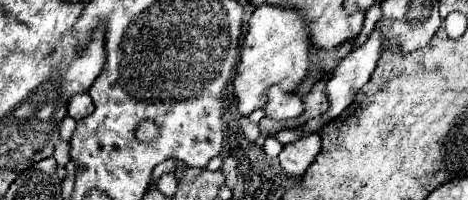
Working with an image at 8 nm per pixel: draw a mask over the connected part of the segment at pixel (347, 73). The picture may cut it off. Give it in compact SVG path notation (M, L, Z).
M378 25L370 33L366 43L352 49L352 53L348 53L340 61L340 65L334 69L332 79L326 85L326 93L330 99L330 109L324 113L326 121L338 117L354 101L354 97L362 89L362 85L370 81L370 77L376 69L376 63L380 59L382 43L384 43L384 35Z

